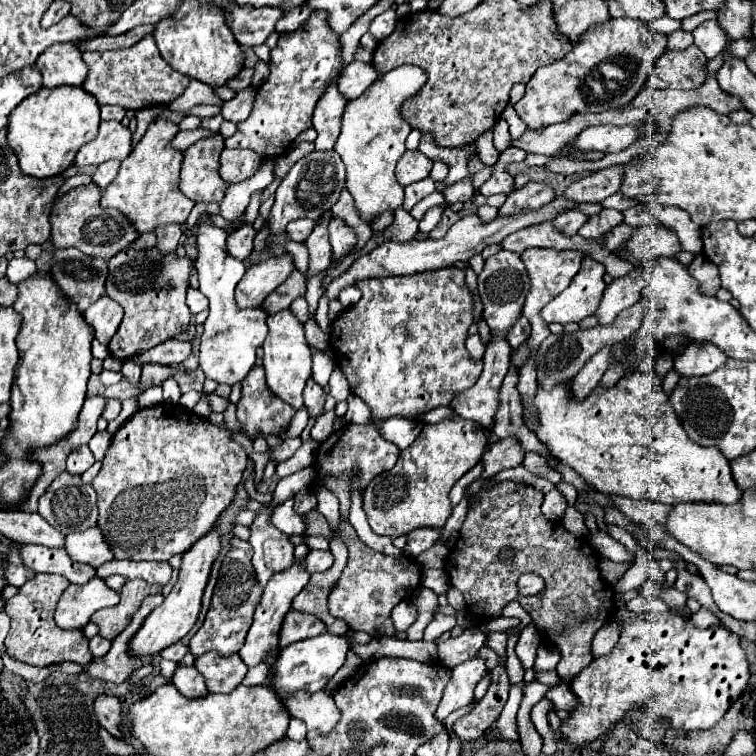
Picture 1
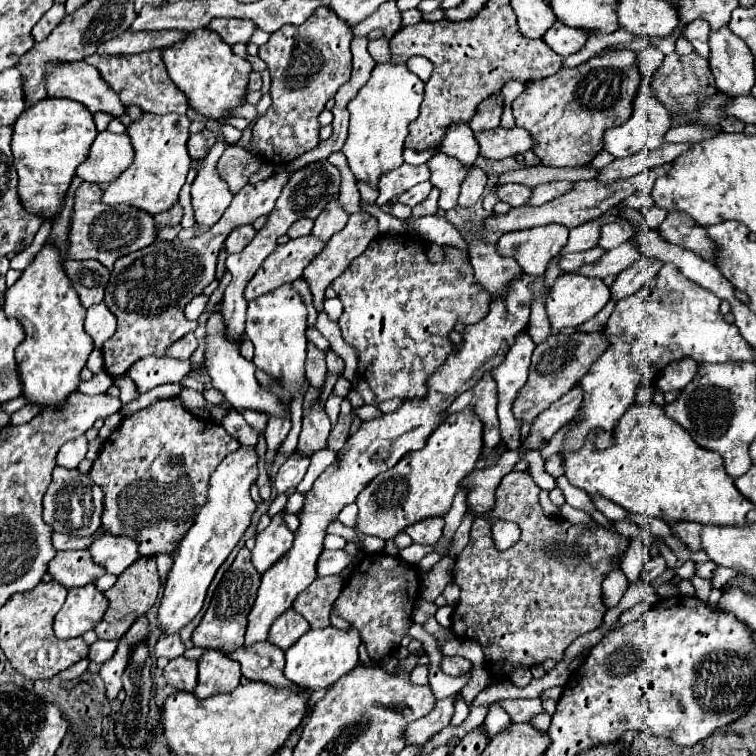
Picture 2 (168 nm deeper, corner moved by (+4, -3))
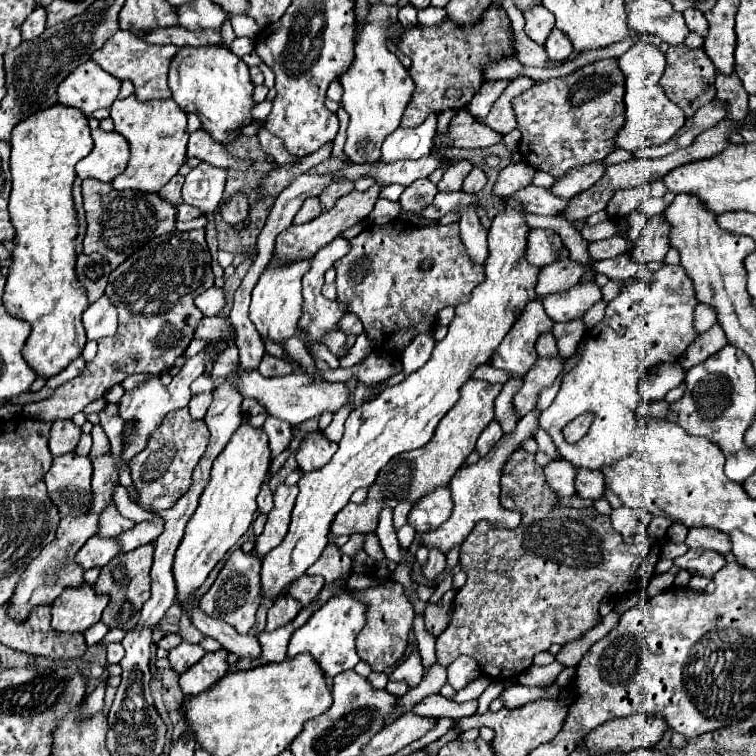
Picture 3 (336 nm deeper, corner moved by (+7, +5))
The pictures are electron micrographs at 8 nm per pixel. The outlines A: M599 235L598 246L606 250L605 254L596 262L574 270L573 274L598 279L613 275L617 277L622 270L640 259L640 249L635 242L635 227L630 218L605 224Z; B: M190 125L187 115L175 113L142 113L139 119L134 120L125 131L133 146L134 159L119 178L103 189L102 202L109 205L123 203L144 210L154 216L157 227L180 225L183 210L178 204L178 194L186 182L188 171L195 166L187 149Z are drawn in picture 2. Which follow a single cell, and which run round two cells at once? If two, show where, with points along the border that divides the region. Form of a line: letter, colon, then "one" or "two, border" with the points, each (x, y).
A: two, border (634, 237), (620, 243), (606, 251)
B: two, border (177, 202), (168, 209), (153, 215)

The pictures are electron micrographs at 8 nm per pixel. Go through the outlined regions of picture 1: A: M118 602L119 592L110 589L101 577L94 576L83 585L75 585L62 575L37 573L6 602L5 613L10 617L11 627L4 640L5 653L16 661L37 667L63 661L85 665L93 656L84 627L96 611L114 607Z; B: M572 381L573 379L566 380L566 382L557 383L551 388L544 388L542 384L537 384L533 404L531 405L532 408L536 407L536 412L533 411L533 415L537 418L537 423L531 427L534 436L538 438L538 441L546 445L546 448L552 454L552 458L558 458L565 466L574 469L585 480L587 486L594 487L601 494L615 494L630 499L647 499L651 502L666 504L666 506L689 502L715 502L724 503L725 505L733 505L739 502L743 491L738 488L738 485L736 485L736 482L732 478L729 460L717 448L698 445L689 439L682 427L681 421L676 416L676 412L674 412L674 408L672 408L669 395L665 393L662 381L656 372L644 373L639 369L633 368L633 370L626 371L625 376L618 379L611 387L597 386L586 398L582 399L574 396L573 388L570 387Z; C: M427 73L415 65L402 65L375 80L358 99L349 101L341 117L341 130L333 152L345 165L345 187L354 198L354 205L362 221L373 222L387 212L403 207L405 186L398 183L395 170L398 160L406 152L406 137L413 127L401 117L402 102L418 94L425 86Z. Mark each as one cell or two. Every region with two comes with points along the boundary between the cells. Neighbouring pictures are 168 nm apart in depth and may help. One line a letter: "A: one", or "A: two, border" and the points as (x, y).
A: two, border (69, 584), (61, 592), (57, 600), (53, 611), (53, 618), (61, 628), (82, 630)
B: one
C: one

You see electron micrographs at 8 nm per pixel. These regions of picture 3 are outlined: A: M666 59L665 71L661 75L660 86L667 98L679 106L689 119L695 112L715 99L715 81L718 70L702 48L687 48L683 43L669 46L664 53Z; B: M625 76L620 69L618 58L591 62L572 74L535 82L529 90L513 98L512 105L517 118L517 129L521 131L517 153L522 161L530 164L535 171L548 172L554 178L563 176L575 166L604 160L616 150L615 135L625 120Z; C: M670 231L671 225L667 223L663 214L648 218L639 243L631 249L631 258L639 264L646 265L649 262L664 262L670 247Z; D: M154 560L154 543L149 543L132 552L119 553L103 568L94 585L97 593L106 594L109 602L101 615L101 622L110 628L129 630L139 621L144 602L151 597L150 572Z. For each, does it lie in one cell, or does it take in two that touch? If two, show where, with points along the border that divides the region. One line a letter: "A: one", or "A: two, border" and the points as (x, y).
A: one
B: one
C: one
D: one

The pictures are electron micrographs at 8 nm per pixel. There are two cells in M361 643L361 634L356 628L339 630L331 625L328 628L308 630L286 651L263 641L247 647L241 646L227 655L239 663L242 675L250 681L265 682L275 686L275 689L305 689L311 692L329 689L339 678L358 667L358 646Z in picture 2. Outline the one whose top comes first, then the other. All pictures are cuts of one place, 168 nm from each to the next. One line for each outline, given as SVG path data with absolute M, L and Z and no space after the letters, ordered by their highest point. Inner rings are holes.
M331 625L328 628L308 630L285 651L283 673L298 689L305 689L307 692L329 689L339 678L360 665L358 646L361 643L361 634L354 627L339 630Z
M270 642L241 646L227 655L239 663L242 675L250 681L265 682L267 685L275 686L275 689L298 690L297 685L290 683L283 673L285 651Z

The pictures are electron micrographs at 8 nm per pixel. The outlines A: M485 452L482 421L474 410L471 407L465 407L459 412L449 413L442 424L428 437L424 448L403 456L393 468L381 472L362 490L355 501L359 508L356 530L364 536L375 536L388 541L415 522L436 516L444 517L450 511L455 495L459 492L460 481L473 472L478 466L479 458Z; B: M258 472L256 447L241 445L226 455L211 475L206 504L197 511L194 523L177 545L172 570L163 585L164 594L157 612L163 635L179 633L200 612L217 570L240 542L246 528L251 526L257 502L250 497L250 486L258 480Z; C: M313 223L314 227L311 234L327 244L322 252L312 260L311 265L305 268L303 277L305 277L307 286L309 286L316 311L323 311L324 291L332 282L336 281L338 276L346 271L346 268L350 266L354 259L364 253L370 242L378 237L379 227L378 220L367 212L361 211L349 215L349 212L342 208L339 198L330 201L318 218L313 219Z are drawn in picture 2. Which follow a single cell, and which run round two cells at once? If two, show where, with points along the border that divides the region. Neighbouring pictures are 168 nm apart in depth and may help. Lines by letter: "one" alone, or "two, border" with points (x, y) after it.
A: one
B: one
C: two, border (349, 215), (343, 228), (336, 232), (327, 243)

